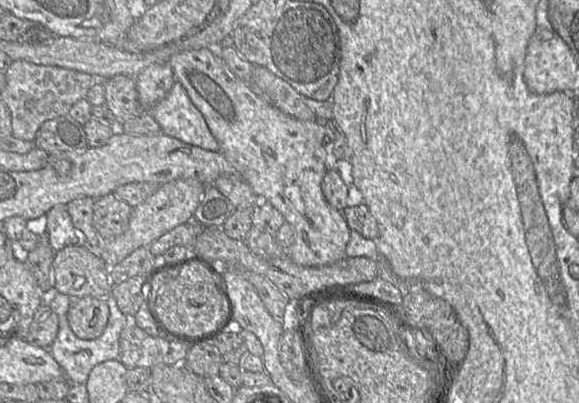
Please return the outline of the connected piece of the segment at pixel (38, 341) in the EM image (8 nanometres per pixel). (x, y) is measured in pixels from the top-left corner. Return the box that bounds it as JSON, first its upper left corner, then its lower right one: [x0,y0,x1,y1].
[24,304,59,348]

